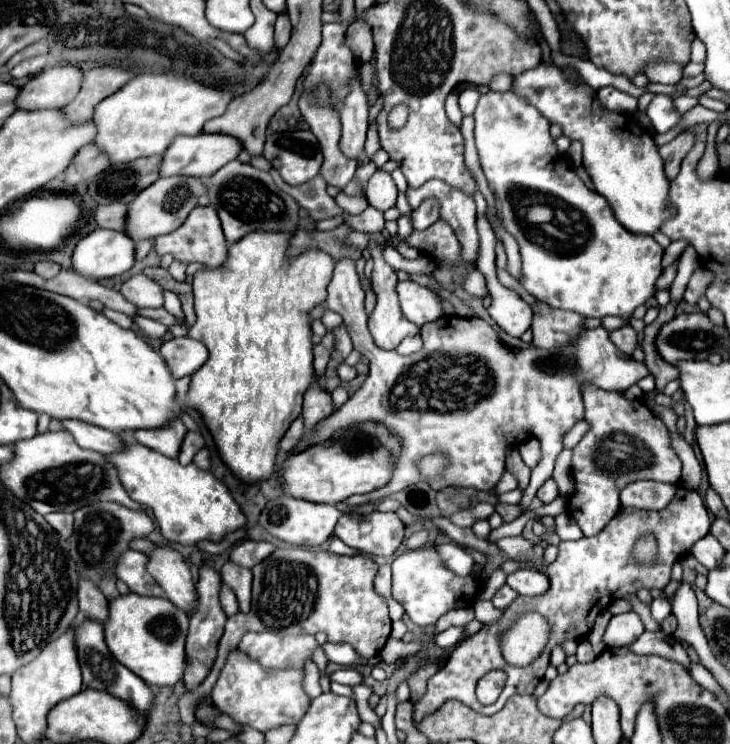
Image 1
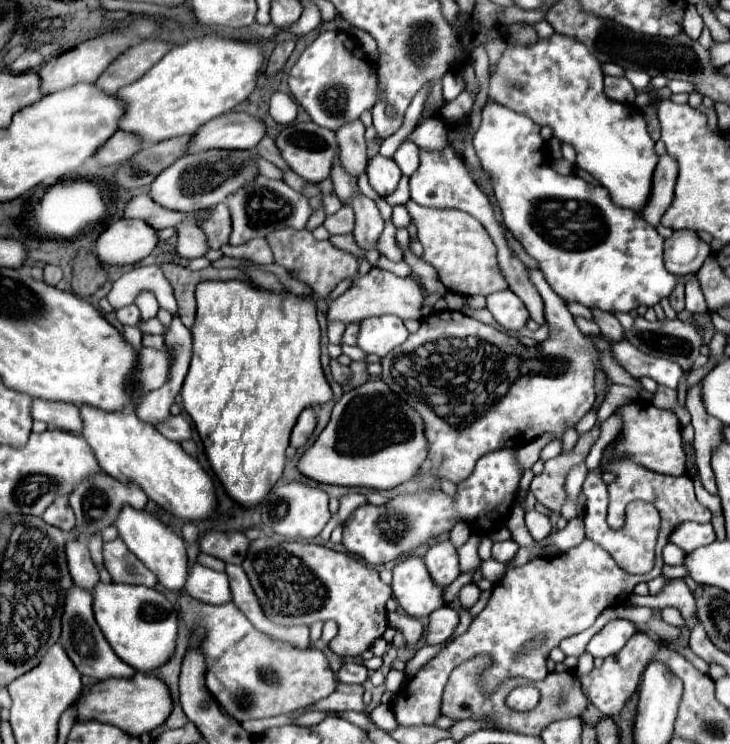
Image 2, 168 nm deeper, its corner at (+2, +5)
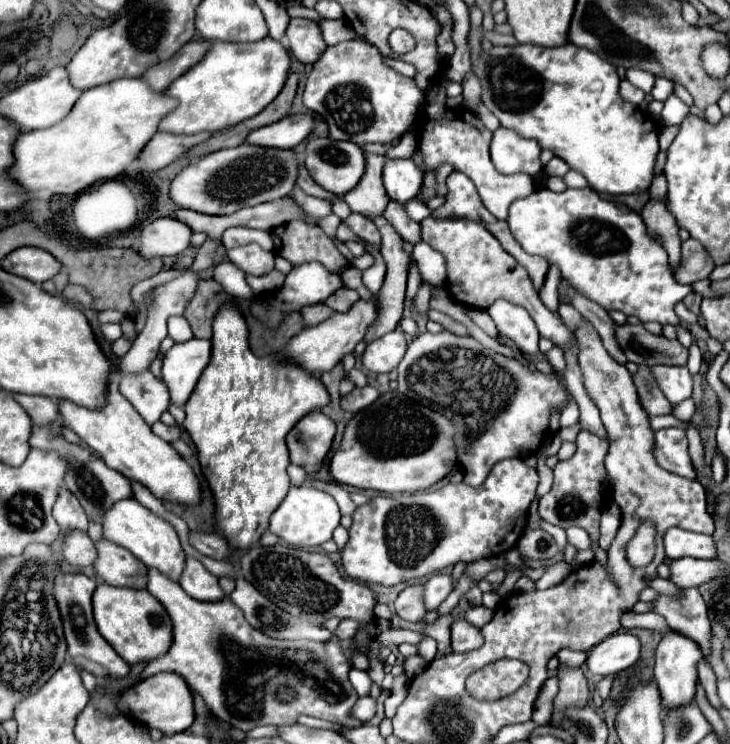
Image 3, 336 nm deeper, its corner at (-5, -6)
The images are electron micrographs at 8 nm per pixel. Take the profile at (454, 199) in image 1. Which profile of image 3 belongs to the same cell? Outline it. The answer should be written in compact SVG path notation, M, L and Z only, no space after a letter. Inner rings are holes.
M426 217L420 221L422 227L422 241L426 241L432 249L444 255L446 269L448 269L448 293L456 303L462 303L466 307L476 309L488 309L496 299L506 299L510 303L522 305L530 317L536 321L540 335L550 339L558 347L566 347L572 339L572 331L562 323L560 315L548 311L538 293L534 293L534 287L530 285L530 277L526 277L526 271L504 253L498 239L488 233L488 229L482 223L466 221L466 219L432 219Z

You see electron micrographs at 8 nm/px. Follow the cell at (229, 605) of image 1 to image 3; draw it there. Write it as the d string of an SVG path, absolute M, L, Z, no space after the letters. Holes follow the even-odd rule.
M192 557L186 559L186 567L180 579L180 585L184 583L184 591L196 599L196 601L206 601L206 603L214 603L214 601L222 601L226 595L220 589L218 577L214 577L212 573L208 573L204 569L204 565Z

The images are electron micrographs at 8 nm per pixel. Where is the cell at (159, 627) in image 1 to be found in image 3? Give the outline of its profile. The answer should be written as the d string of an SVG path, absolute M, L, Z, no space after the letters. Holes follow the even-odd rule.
M98 585L92 597L94 603L94 619L100 635L114 647L114 651L128 663L150 663L168 653L172 645L172 621L166 613L164 605L154 599L146 589L126 589L126 587L110 587Z

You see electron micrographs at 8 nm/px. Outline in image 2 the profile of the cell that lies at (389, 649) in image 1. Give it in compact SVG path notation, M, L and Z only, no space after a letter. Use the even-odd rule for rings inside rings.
M439 608L429 616L429 628L427 628L427 644L443 644L451 638L459 624L459 614L453 608Z

